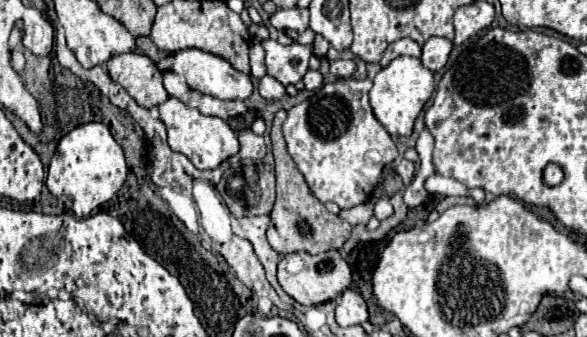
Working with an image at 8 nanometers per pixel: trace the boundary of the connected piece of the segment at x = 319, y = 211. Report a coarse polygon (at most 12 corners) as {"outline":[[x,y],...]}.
{"outline":[[272,124],[276,202],[268,242],[278,254],[340,250],[350,224],[310,192]]}

